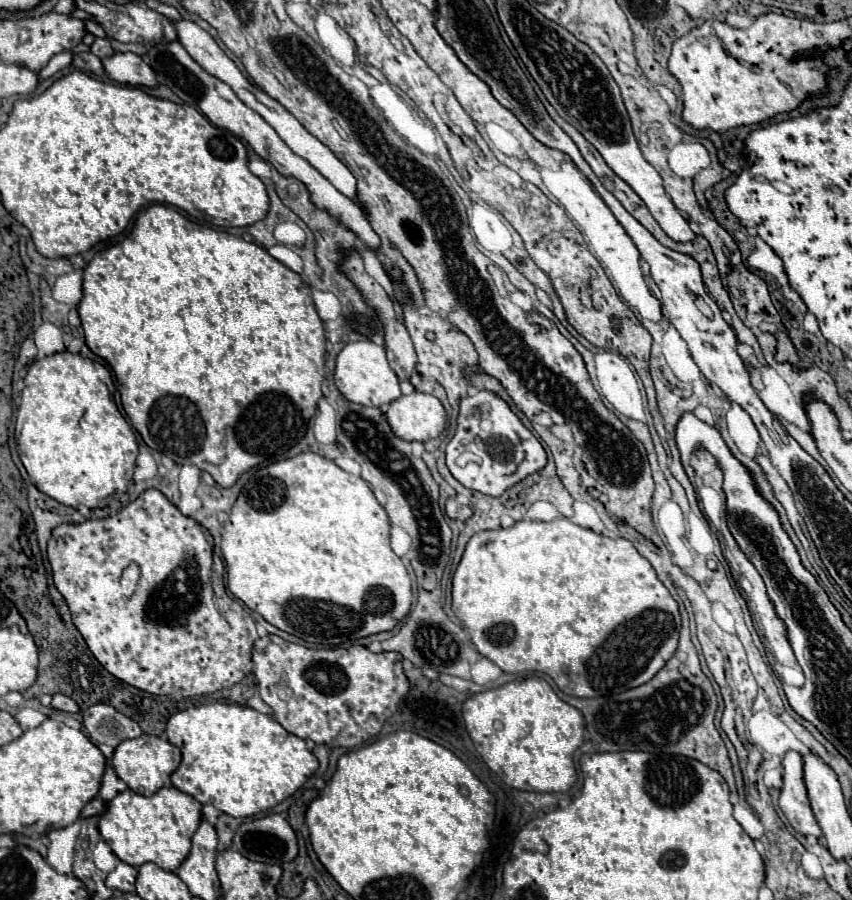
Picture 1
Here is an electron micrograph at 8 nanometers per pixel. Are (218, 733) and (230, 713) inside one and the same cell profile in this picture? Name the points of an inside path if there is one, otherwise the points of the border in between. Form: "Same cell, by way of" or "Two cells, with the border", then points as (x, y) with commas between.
Same cell, by way of (220, 733)

